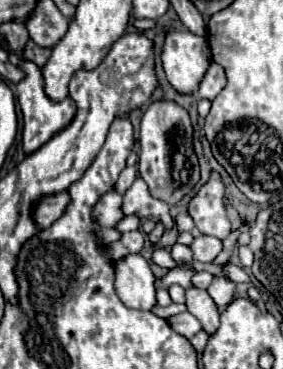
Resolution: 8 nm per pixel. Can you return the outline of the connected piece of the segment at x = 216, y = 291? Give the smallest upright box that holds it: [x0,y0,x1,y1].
[207,277,235,309]

